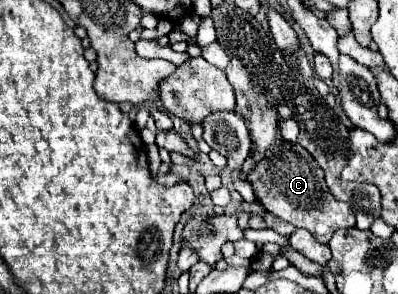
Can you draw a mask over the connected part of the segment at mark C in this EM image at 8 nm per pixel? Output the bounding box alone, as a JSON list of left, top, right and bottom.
[249,137,355,245]

